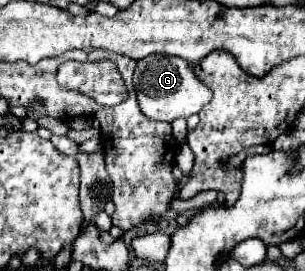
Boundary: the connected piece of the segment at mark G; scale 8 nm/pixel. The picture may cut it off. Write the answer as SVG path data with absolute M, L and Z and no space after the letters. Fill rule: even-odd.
M152 54L138 60L134 70L134 88L142 112L152 120L164 122L174 122L176 118L188 118L192 114L198 114L212 100L212 92L196 78L190 64L182 62L182 58L166 54Z

